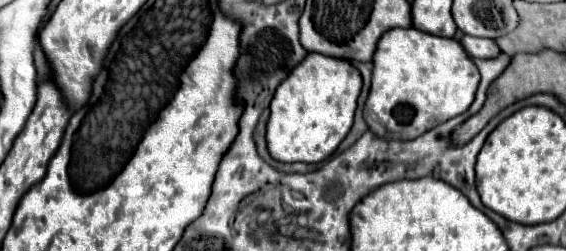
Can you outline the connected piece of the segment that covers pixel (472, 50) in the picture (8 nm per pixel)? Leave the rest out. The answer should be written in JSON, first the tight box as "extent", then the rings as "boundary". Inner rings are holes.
{"extent":[461,35,501,59],"boundary":[[[465,35],[461,39],[461,43],[469,51],[469,55],[475,57],[475,59],[493,59],[493,57],[497,57],[501,53],[499,45],[493,39],[481,39],[481,37]]]}

